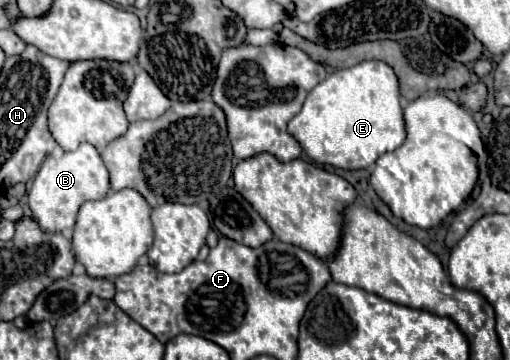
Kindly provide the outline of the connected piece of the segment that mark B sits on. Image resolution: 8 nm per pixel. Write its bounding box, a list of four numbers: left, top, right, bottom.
[27,144,110,232]

